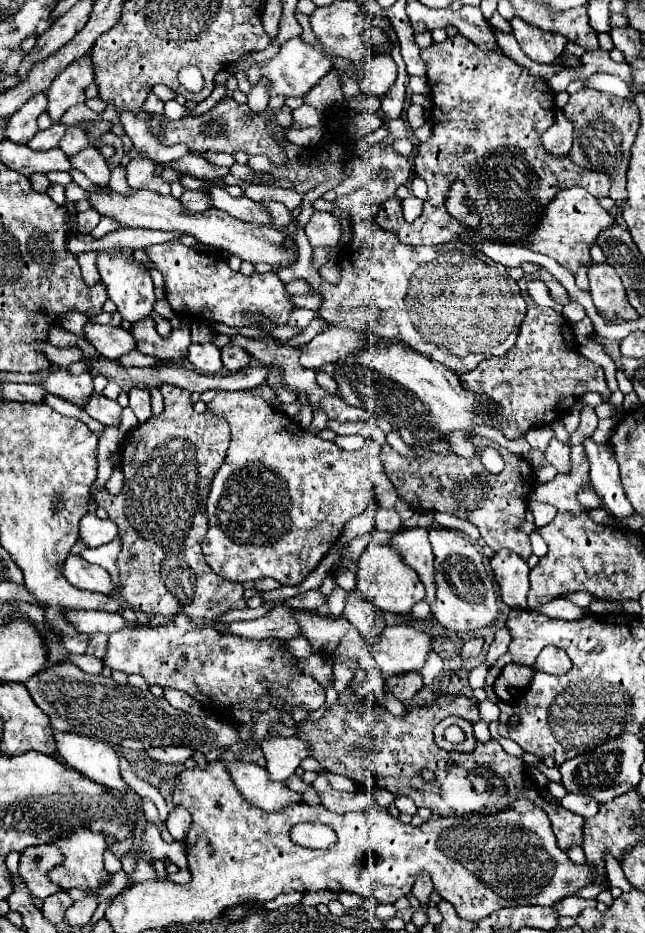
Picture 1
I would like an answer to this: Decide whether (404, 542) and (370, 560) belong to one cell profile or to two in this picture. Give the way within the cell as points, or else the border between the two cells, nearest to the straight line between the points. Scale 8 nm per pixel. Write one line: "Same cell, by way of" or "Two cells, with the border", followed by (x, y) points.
Two cells, with the border (390, 544), (394, 547), (394, 550), (400, 553), (405, 563), (417, 572), (418, 578), (425, 586), (425, 598)

